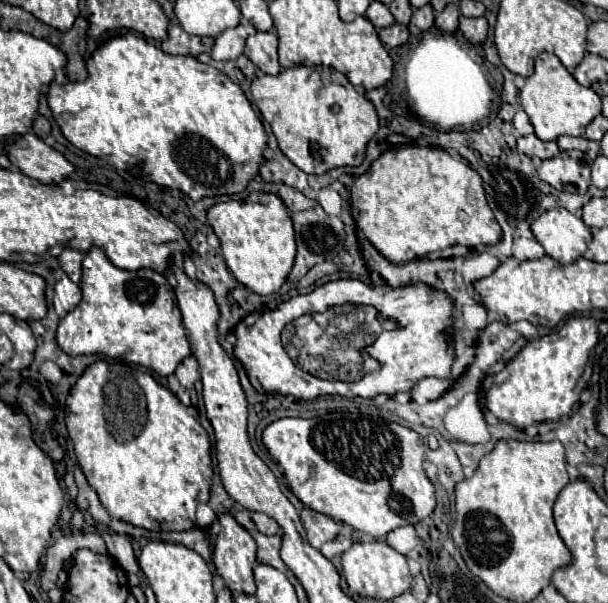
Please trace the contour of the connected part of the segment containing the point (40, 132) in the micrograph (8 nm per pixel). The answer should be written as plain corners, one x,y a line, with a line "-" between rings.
36,116
36,120
34,120
34,126
32,126
32,130
34,130
34,134
36,136
40,136
40,138
46,138
48,134
50,134
50,122
44,118
44,116

